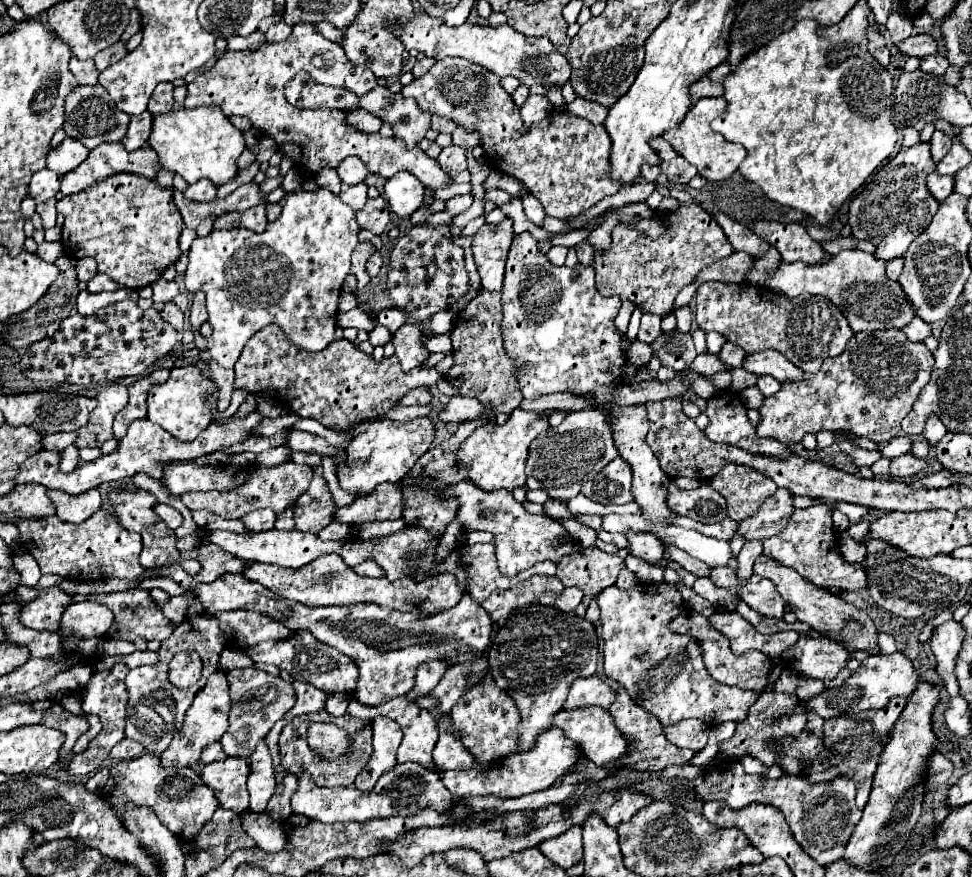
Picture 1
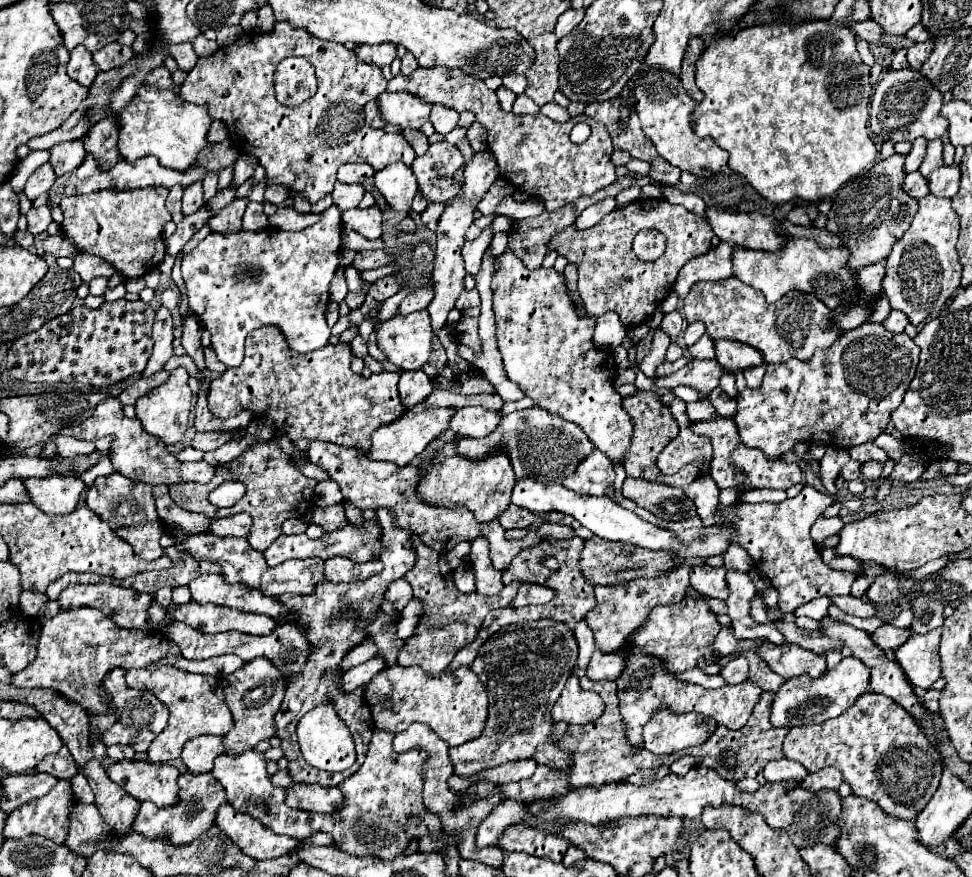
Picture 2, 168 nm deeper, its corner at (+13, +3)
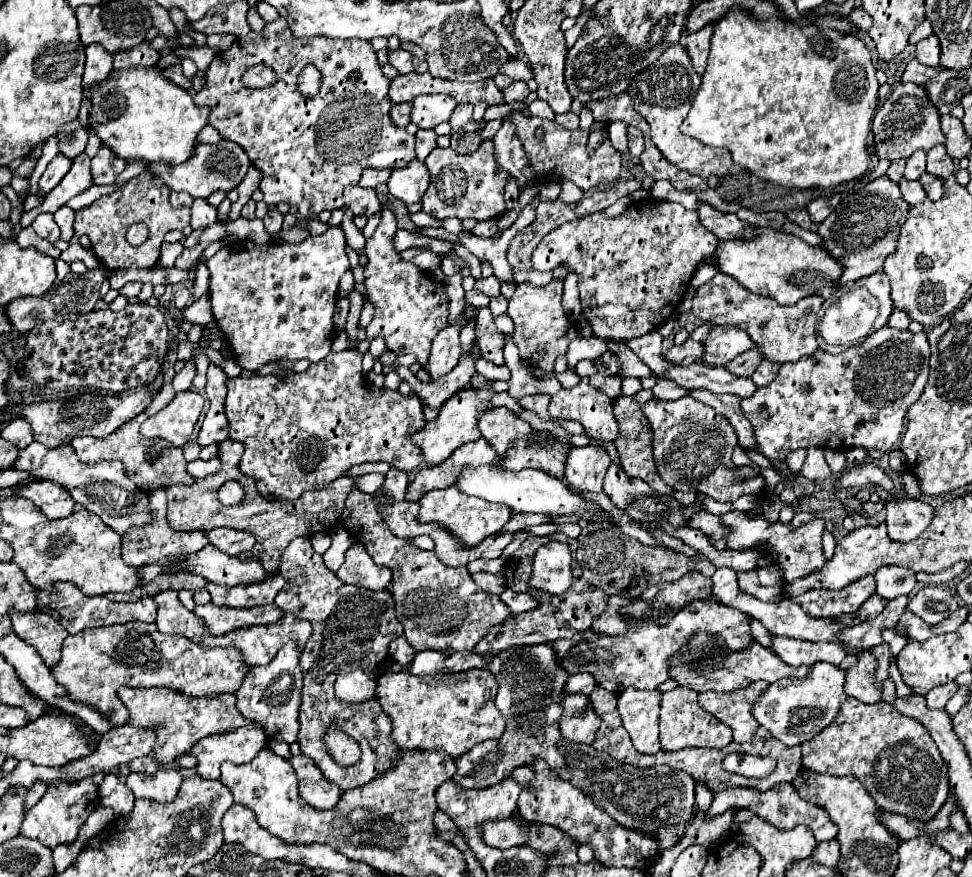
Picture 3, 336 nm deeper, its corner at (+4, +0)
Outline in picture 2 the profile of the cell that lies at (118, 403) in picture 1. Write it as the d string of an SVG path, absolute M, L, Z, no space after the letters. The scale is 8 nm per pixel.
M105 399L103 403L97 405L93 415L79 425L79 429L71 429L69 433L75 439L83 441L97 441L101 437L113 435L113 467L119 473L125 473L125 477L139 481L139 483L149 483L149 485L173 485L173 483L183 483L183 481L195 481L195 483L209 483L211 477L215 475L215 467L211 467L205 461L181 462L173 456L165 443L141 429L141 423L137 419L129 419L123 415L123 405L119 399Z

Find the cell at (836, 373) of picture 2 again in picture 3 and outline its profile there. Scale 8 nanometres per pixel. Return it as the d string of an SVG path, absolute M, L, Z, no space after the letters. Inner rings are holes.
M884 326L884 328L876 330L874 334L870 334L868 340L864 340L862 344L858 344L858 346L854 346L854 348L848 348L846 352L842 352L842 354L838 354L838 356L832 356L832 354L828 354L828 352L824 352L824 350L818 350L814 356L808 356L808 358L800 358L800 360L796 360L796 362L786 362L786 364L782 364L782 368L780 368L780 372L778 372L778 376L774 378L772 384L768 384L768 386L764 386L764 388L758 388L750 398L744 398L744 400L742 400L742 412L746 412L746 418L750 420L750 424L752 424L752 428L754 428L754 438L758 440L758 452L760 452L762 456L766 456L768 460L778 462L778 460L784 460L784 458L786 458L790 452L794 452L796 448L812 448L812 446L816 446L816 448L844 450L844 452L850 450L850 448L856 448L856 446L862 446L862 448L866 448L866 450L876 448L876 450L880 450L880 452L892 450L892 446L894 446L894 444L900 440L900 436L902 436L906 410L910 408L910 404L914 404L914 402L920 398L920 394L922 394L922 390L924 390L924 386L926 386L928 360L930 360L930 346L928 346L926 334L922 334L922 332L920 332L920 334L912 334L912 332L908 332L908 330L902 332L902 330L894 330L894 328L890 328L890 326ZM888 384L892 384L890 392L888 392L888 394L882 394L882 390L886 390L884 386L888 386Z

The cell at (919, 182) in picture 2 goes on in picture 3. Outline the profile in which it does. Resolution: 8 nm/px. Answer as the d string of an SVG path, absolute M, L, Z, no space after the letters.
M902 178L900 182L900 190L902 190L902 198L910 204L910 206L914 206L914 204L918 204L918 202L922 202L924 198L926 198L926 190L922 188L922 184L918 182L918 180L906 180L906 178Z

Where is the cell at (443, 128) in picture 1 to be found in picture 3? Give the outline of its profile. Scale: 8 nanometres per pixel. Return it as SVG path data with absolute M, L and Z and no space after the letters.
M458 104L448 120L452 126L452 132L458 132L458 128L462 128L470 118L472 118L472 106L470 104Z

